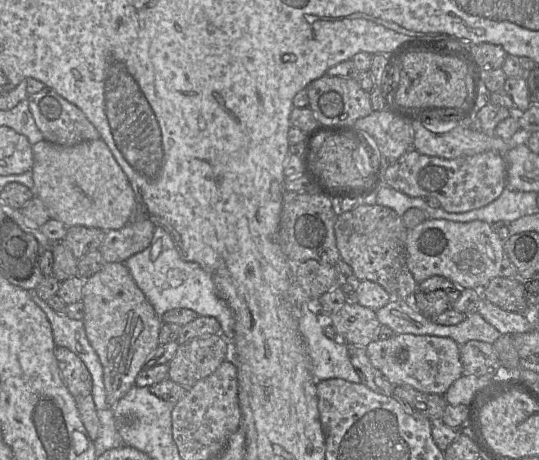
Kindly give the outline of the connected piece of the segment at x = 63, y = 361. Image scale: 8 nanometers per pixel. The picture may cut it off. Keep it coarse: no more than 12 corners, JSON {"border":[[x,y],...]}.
{"border":[[55,347],[60,374],[75,398],[91,395],[92,377],[81,359]]}

